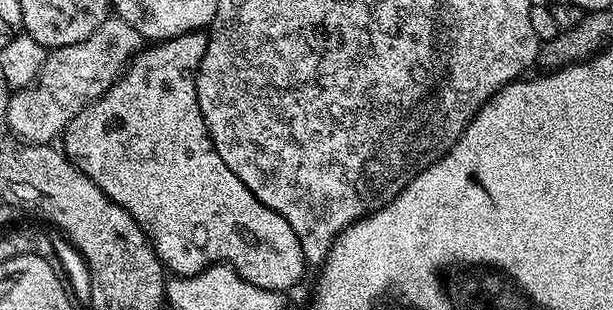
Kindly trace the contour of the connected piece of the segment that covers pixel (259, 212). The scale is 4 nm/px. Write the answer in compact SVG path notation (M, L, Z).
M195 30L186 32L177 38L170 38L166 42L149 45L152 46L149 50L148 47L141 49L140 53L132 59L128 69L121 74L120 79L101 98L94 100L86 108L82 108L82 112L78 112L78 116L74 116L74 120L70 120L70 124L62 135L62 149L66 157L87 178L94 180L94 184L98 184L98 188L102 188L102 192L106 196L110 196L110 200L114 200L114 204L126 208L126 212L130 212L130 216L134 216L137 224L144 229L146 237L152 241L152 247L160 257L160 263L164 265L165 271L182 278L189 278L202 273L206 268L223 264L233 266L238 272L238 276L242 276L247 282L258 288L289 292L288 290L294 289L303 280L304 270L306 271L302 244L298 244L298 236L294 236L294 228L290 228L290 224L286 224L286 220L282 220L282 216L278 216L278 212L274 212L274 208L266 208L266 204L262 204L262 200L258 200L258 196L254 196L254 192L250 192L250 188L246 188L246 184L242 184L242 180L238 180L238 176L234 176L234 172L230 172L230 168L226 168L226 160L222 160L222 156L218 156L218 152L214 148L212 137L206 128L206 120L202 116L202 108L198 108L194 72L202 64L202 56L206 56L207 43L207 33L204 30Z

